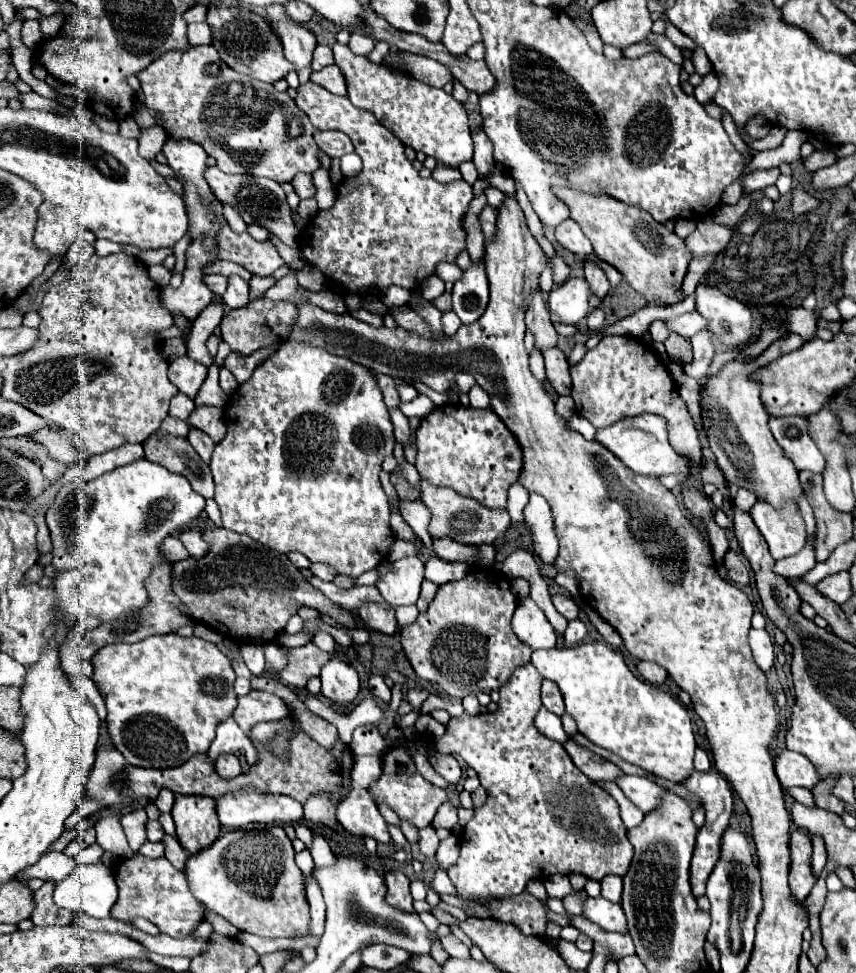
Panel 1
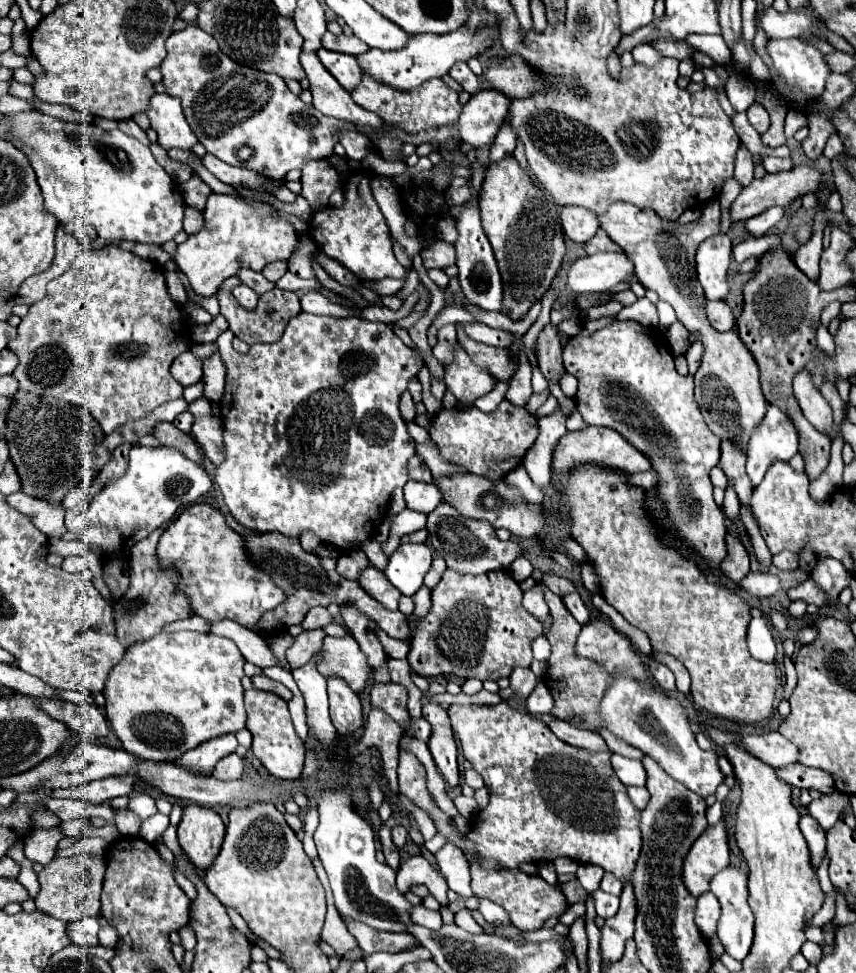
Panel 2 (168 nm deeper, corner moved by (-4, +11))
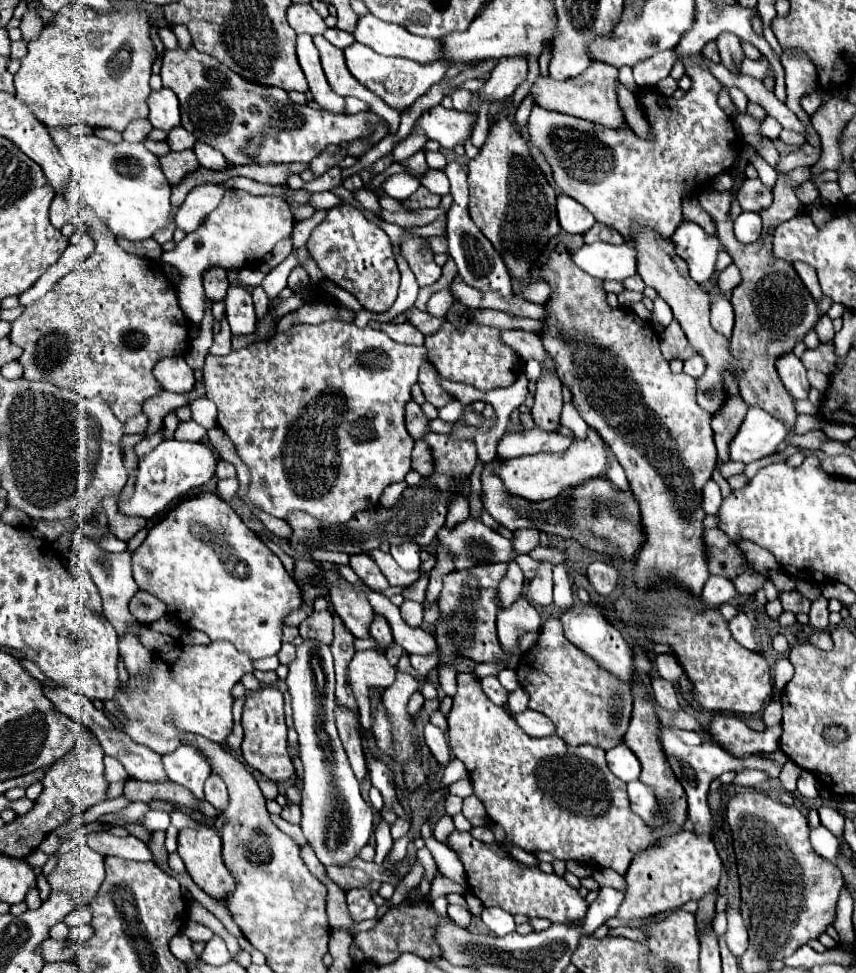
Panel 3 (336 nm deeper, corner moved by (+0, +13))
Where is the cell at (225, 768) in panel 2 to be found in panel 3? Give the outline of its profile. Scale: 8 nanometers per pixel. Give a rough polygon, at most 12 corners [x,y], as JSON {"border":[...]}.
{"border":[[218,773],[208,777],[204,795],[218,811],[228,805],[226,783]]}

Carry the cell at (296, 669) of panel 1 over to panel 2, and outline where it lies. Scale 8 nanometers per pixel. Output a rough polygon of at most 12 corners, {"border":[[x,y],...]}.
{"border":[[326,637],[324,677],[340,677],[354,693],[372,667],[356,639]]}

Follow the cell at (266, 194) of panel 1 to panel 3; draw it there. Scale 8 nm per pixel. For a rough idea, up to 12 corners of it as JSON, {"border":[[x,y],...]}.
{"border":[[198,141],[194,153],[206,169],[224,171],[228,161],[214,147]]}

